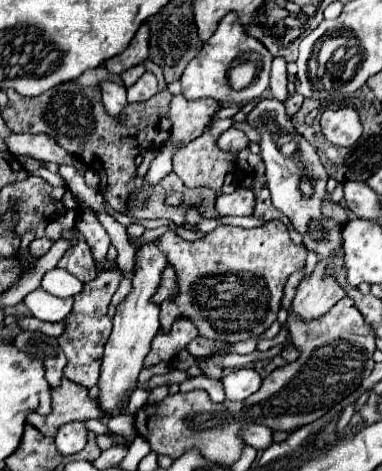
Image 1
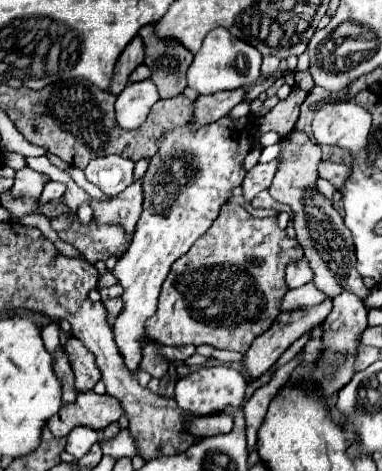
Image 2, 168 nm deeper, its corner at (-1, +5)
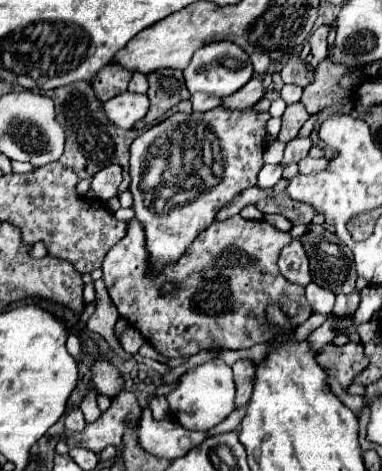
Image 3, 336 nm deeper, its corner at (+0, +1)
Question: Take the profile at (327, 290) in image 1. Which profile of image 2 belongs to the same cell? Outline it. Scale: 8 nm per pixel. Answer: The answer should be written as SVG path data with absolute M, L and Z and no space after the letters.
M327 297L323 303L313 305L313 307L301 307L301 309L283 311L283 313L275 319L275 325L271 325L271 329L267 329L263 335L259 335L259 337L253 341L251 349L245 353L243 363L245 363L247 373L249 373L253 379L261 377L261 375L279 359L279 355L281 355L293 341L297 341L301 335L305 335L305 333L311 331L313 327L321 325L329 313L331 313L331 299L329 299L329 297Z

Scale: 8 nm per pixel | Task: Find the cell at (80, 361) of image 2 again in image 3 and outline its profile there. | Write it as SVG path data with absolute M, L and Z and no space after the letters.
M94 391L84 397L84 401L80 403L80 409L82 409L82 413L84 413L86 423L94 423L94 419L100 417L100 409L98 409L98 405L96 405L96 395L94 395Z

